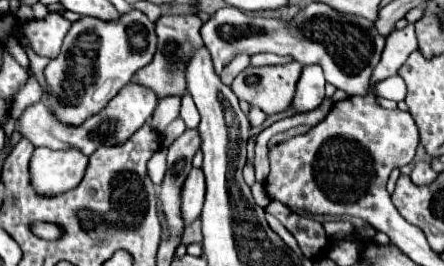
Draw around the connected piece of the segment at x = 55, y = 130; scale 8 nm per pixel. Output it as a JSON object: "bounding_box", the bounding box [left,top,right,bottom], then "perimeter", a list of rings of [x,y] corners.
{"bounding_box":[19,85,157,155],"perimeter":[[[125,85],[103,111],[97,115],[91,115],[83,125],[63,125],[55,113],[51,113],[49,105],[45,101],[29,105],[23,115],[19,117],[19,131],[23,137],[27,137],[35,147],[51,147],[51,149],[79,149],[83,155],[91,155],[101,145],[119,145],[125,143],[155,111],[157,107],[157,95],[141,85]]]}

